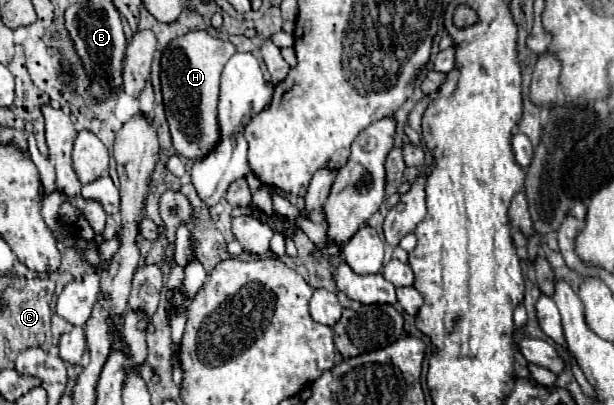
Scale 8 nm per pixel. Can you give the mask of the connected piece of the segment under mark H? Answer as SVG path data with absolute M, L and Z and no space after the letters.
M188 32L164 50L162 56L162 94L166 116L172 132L174 148L180 156L200 160L204 158L214 144L218 142L218 120L216 120L216 106L218 106L218 82L224 64L236 48L230 42L216 40L208 36L208 32Z

